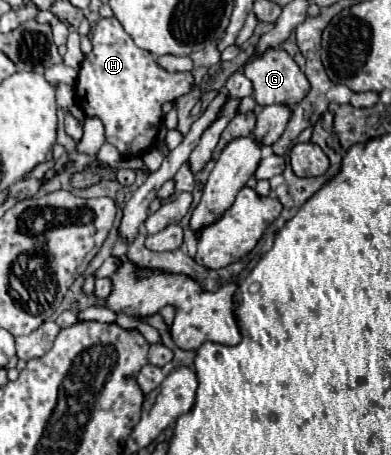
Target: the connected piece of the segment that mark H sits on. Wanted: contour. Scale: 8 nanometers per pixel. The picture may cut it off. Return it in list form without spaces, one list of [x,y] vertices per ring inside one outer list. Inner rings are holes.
[[[101,18],[93,32],[93,50],[85,56],[79,70],[79,80],[75,88],[75,102],[81,106],[85,116],[97,116],[105,126],[107,142],[111,142],[123,156],[143,156],[157,142],[157,132],[163,122],[161,106],[173,102],[193,88],[191,72],[167,72],[147,50],[135,46],[133,38],[123,30],[117,18]]]

